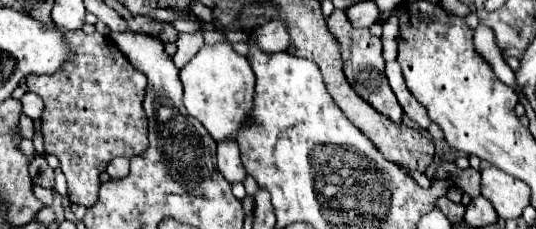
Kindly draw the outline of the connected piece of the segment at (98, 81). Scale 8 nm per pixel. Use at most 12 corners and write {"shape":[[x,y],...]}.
{"shape":[[98,32],[28,76],[72,204],[148,148],[146,76]]}

